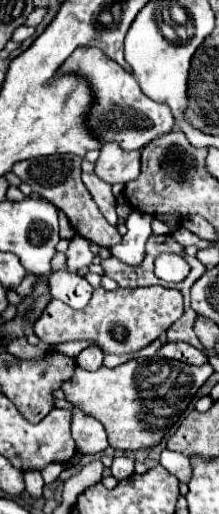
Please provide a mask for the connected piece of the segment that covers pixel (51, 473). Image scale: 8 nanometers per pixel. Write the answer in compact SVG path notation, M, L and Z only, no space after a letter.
M54 462L54 464L48 464L44 470L42 470L42 478L44 478L44 484L52 484L58 476L60 476L60 472L64 470L64 466L62 464L58 464L58 462Z

